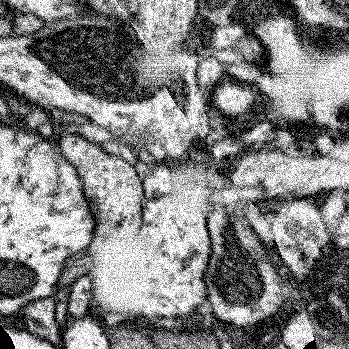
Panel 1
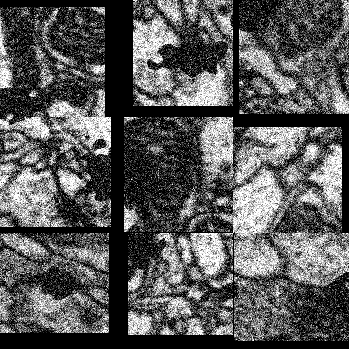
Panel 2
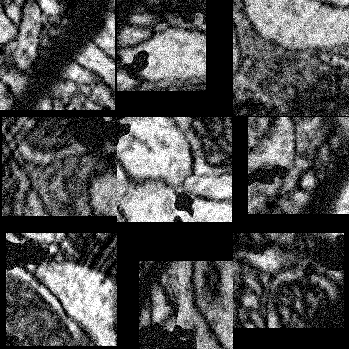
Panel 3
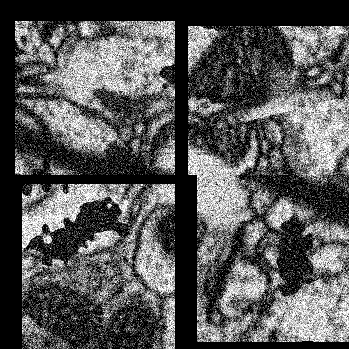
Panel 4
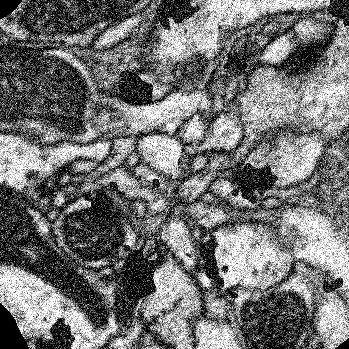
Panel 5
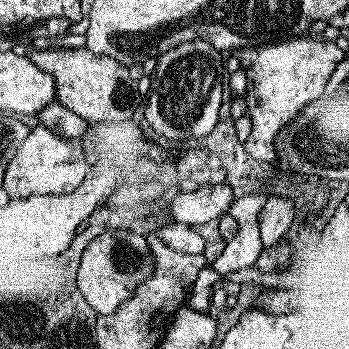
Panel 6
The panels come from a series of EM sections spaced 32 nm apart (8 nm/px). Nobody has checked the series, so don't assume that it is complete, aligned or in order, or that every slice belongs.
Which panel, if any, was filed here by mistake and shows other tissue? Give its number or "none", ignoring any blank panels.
1

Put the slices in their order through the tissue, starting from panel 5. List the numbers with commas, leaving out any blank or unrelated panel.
5, 2, 3, 6, 4

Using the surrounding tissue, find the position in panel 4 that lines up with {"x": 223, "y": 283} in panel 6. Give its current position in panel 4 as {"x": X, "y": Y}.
{"x": 274, "y": 237}

